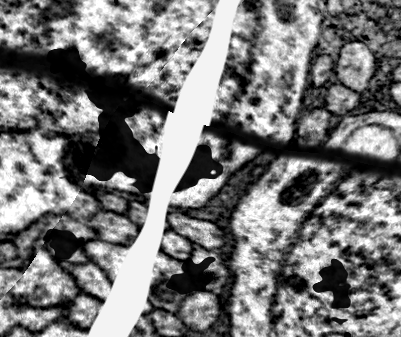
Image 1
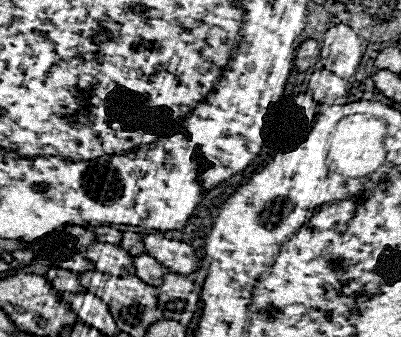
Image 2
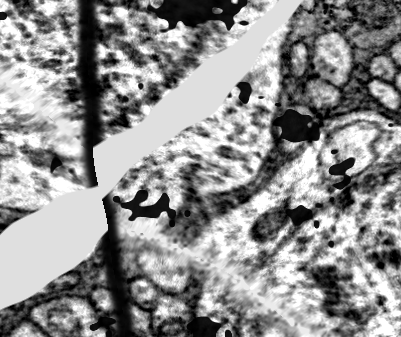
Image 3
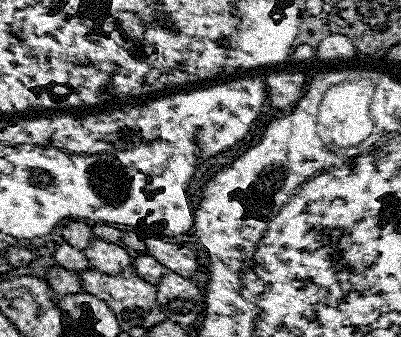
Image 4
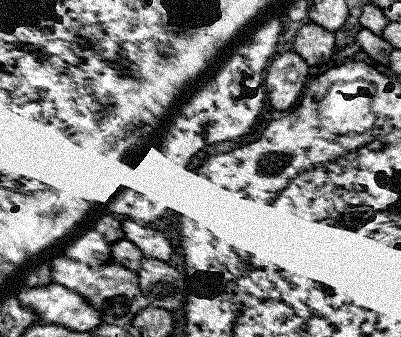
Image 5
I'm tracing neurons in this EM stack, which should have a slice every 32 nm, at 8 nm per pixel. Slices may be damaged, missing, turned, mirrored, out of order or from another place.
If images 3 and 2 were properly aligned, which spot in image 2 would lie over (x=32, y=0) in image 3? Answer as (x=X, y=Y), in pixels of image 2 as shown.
(x=20, y=11)

